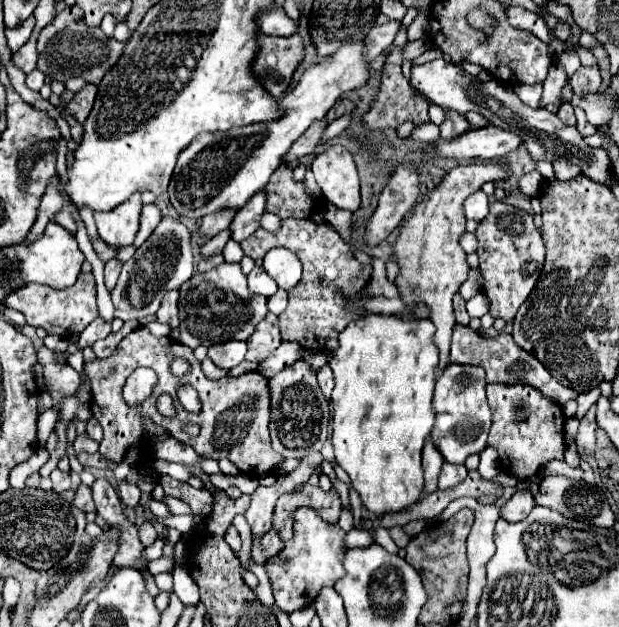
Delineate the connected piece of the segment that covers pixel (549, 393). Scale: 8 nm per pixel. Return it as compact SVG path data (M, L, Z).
M456 325L454 327L454 335L452 335L452 351L450 351L450 363L460 363L460 365L480 365L484 367L486 371L486 379L488 383L528 383L532 387L536 387L538 391L542 391L548 399L556 401L558 405L564 405L566 401L570 399L576 399L578 395L560 385L548 371L546 367L530 353L526 353L524 349L520 349L512 335L508 333L498 333L494 337L488 337L488 335L482 335L482 333L476 333L474 329L470 327L462 327L462 325Z

